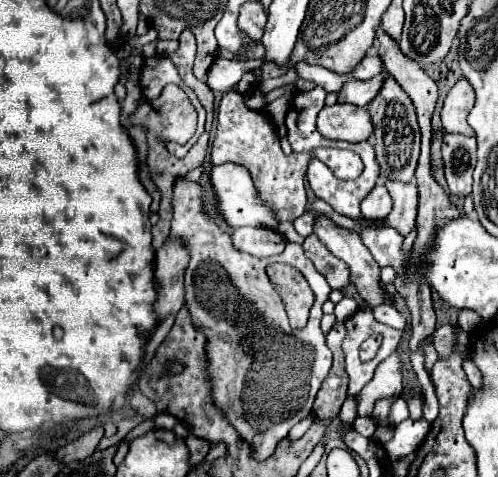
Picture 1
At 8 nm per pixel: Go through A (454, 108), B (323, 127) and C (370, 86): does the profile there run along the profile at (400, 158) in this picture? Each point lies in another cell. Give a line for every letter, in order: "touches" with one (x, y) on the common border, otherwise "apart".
A: apart
B: touches (371, 121)
C: touches (379, 92)

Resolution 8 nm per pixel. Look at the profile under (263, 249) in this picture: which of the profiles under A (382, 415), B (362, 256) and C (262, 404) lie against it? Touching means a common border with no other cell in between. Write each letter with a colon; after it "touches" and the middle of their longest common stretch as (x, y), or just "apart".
A: apart
B: apart
C: touches (253, 254)

